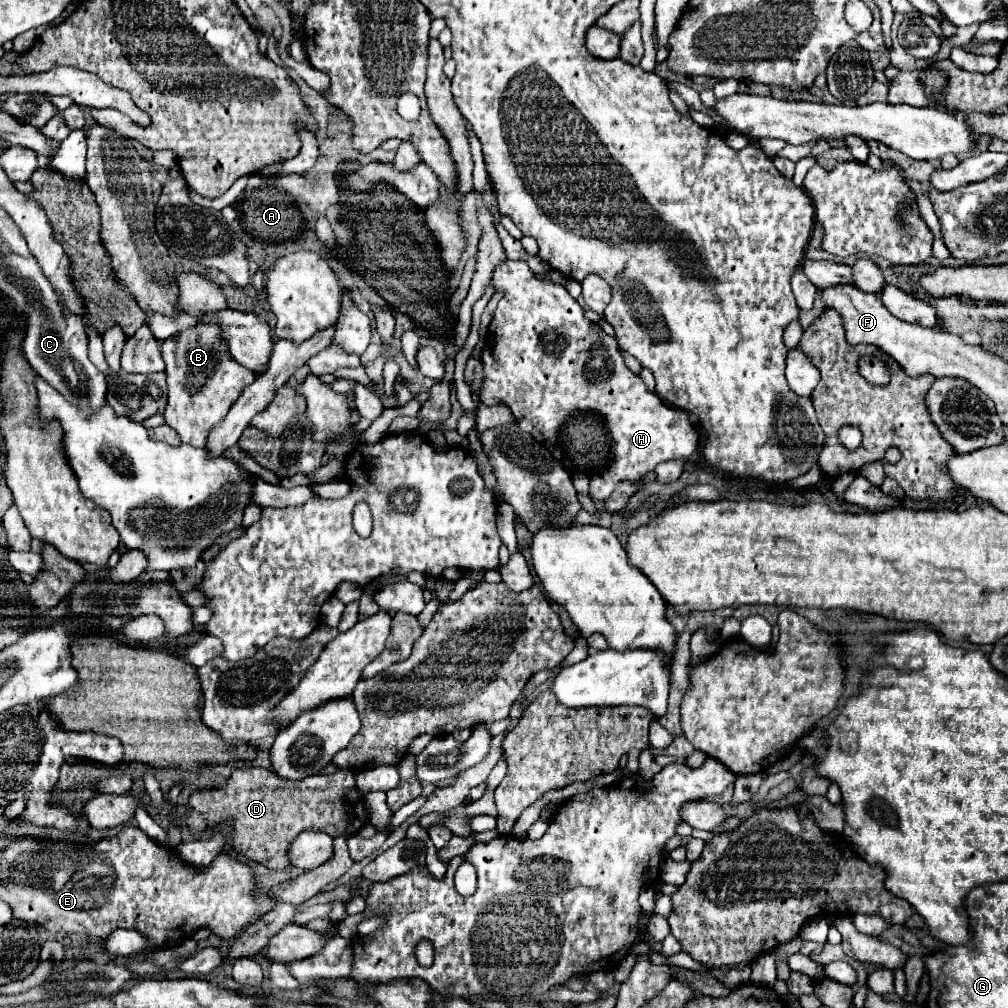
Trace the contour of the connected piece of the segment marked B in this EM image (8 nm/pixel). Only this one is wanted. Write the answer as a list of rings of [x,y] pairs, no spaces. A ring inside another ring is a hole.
[[[200,321],[198,325],[162,341],[160,349],[168,377],[166,423],[180,435],[182,443],[206,447],[208,433],[228,415],[236,397],[256,379],[256,375],[232,359],[228,341],[222,337],[222,327],[212,321]]]

